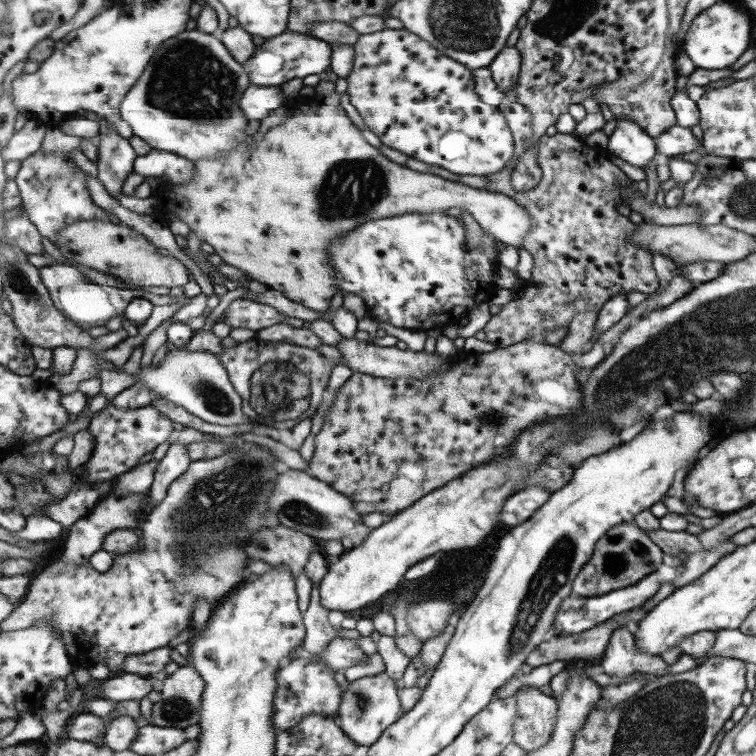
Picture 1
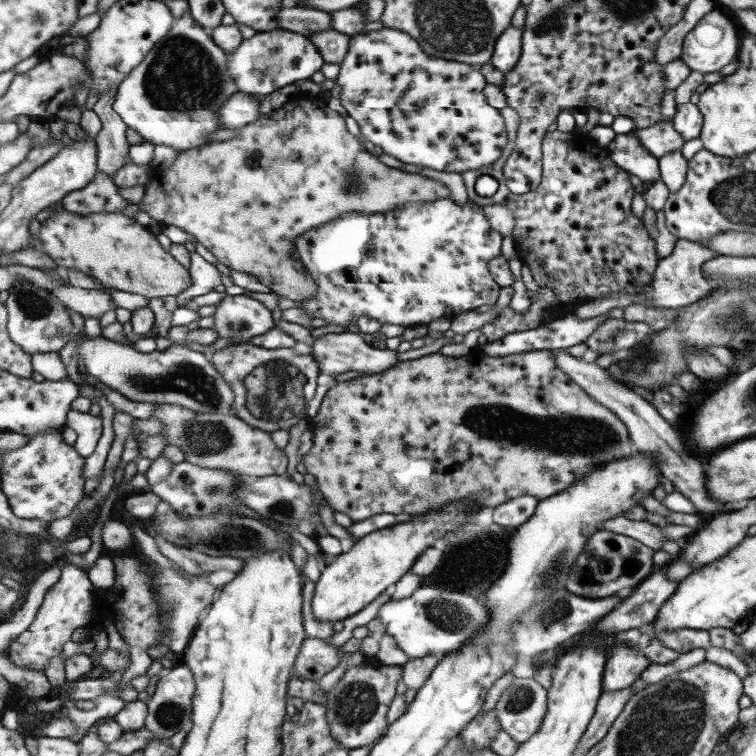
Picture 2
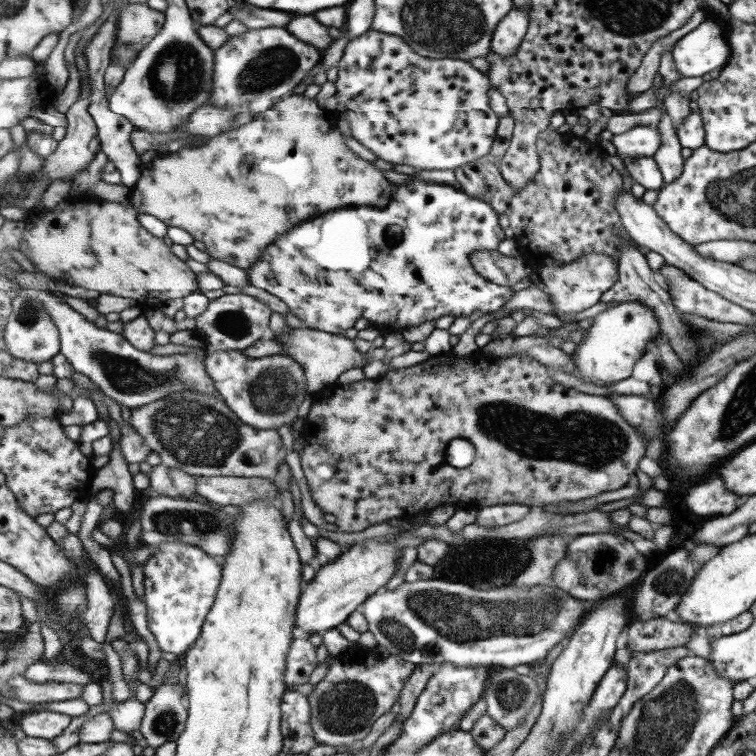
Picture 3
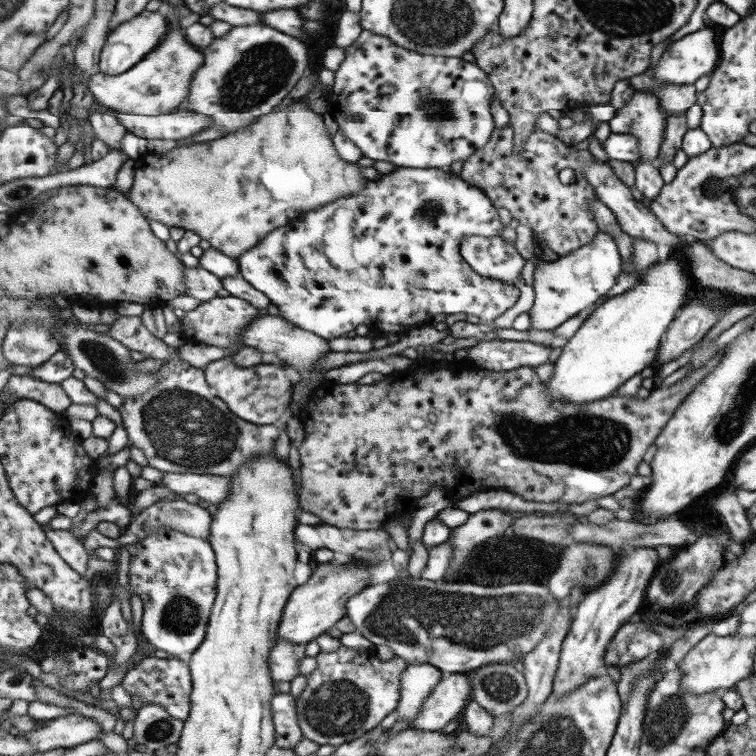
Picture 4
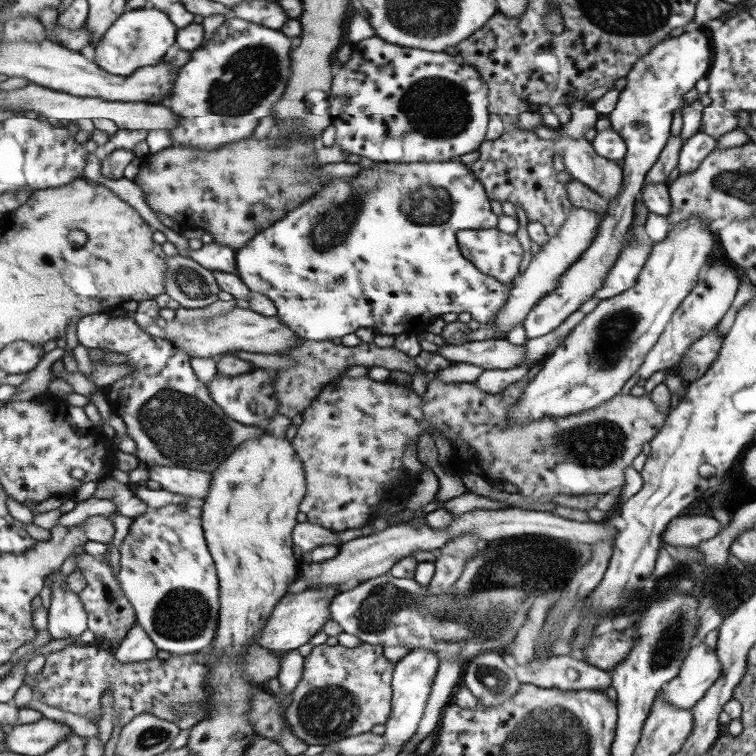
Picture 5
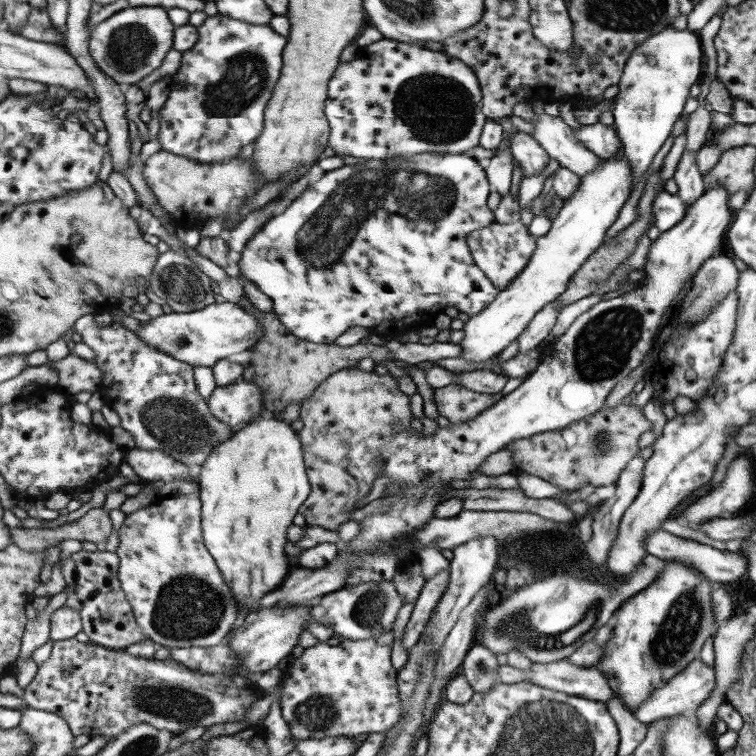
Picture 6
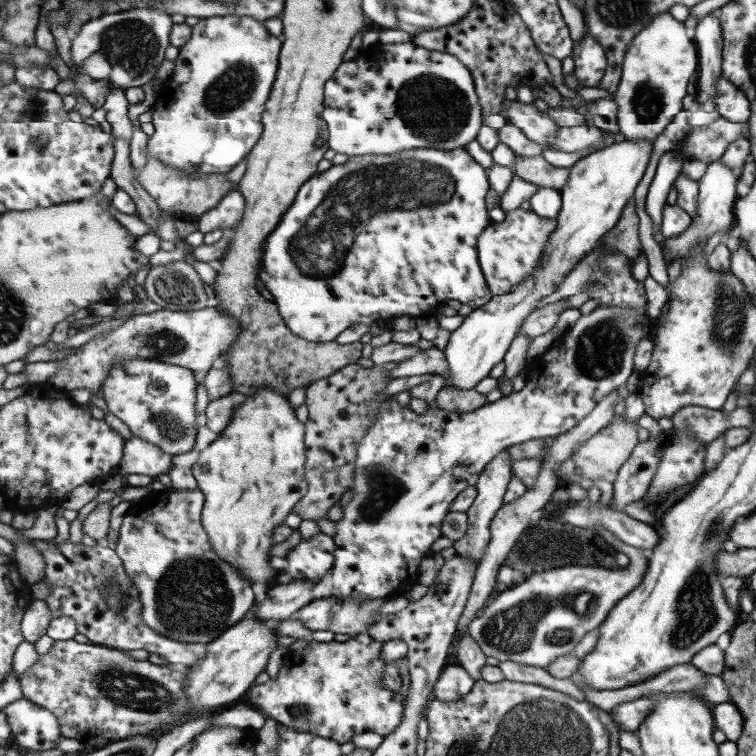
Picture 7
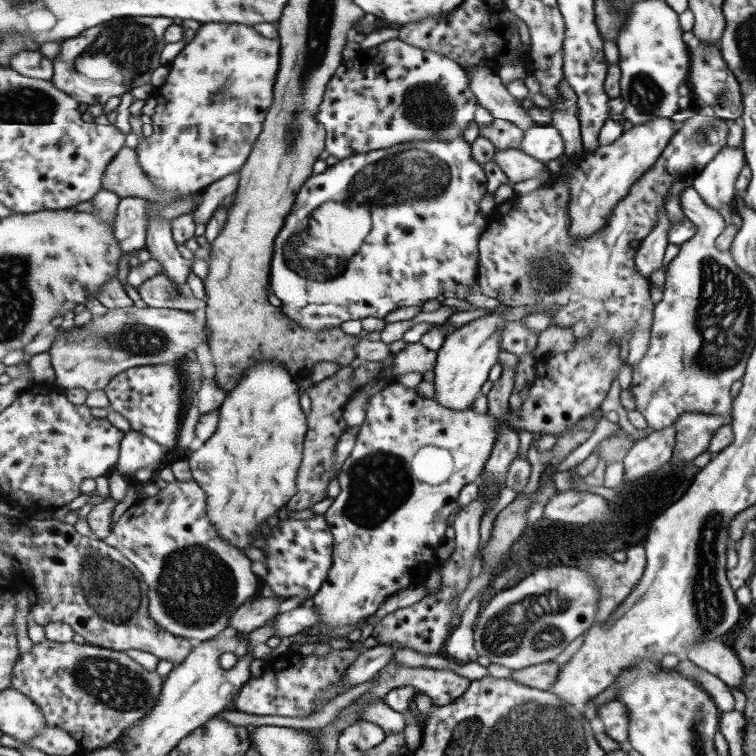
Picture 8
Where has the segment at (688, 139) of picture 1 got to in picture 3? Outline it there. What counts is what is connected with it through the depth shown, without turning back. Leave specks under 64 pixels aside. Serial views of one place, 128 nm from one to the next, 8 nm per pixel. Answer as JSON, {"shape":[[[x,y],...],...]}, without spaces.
{"shape":[[[635,126],[612,137],[616,155],[620,159],[654,157],[660,147],[660,132],[657,127]]]}

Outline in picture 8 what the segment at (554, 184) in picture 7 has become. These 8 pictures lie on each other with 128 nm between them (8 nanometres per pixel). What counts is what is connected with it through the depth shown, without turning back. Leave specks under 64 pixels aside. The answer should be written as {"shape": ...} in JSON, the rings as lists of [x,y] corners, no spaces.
{"shape":[[[521,148],[499,149],[496,162],[514,184],[543,175],[544,165],[546,165],[533,155],[522,151]]]}

